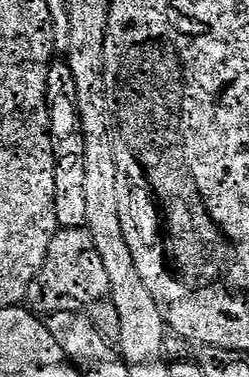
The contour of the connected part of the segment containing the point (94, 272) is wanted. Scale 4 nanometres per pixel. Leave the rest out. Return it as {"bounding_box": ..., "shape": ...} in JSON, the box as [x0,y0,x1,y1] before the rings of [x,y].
{"bounding_box":[27,227,108,317],"shape":[[[66,227],[54,235],[47,257],[29,286],[27,303],[34,312],[48,317],[60,311],[84,312],[108,293],[107,269],[103,266],[103,257],[99,257],[99,249],[95,249],[91,233],[85,227]]]}

